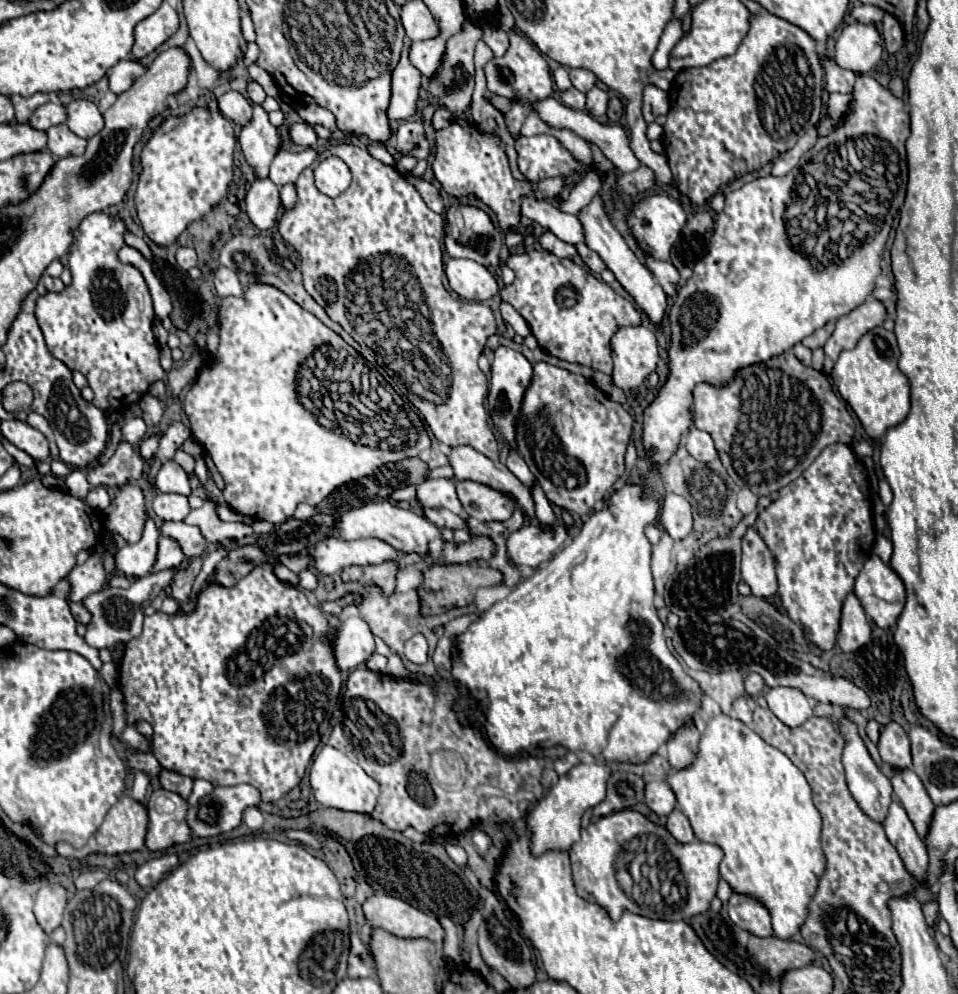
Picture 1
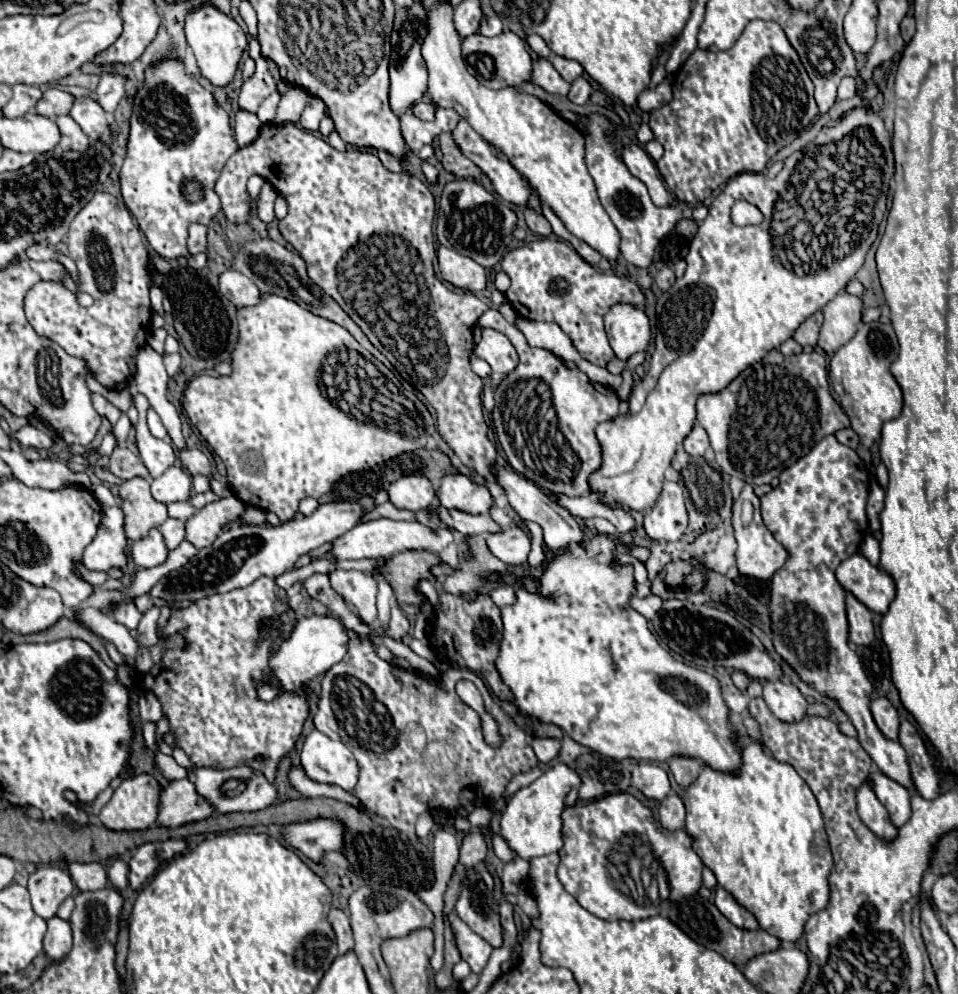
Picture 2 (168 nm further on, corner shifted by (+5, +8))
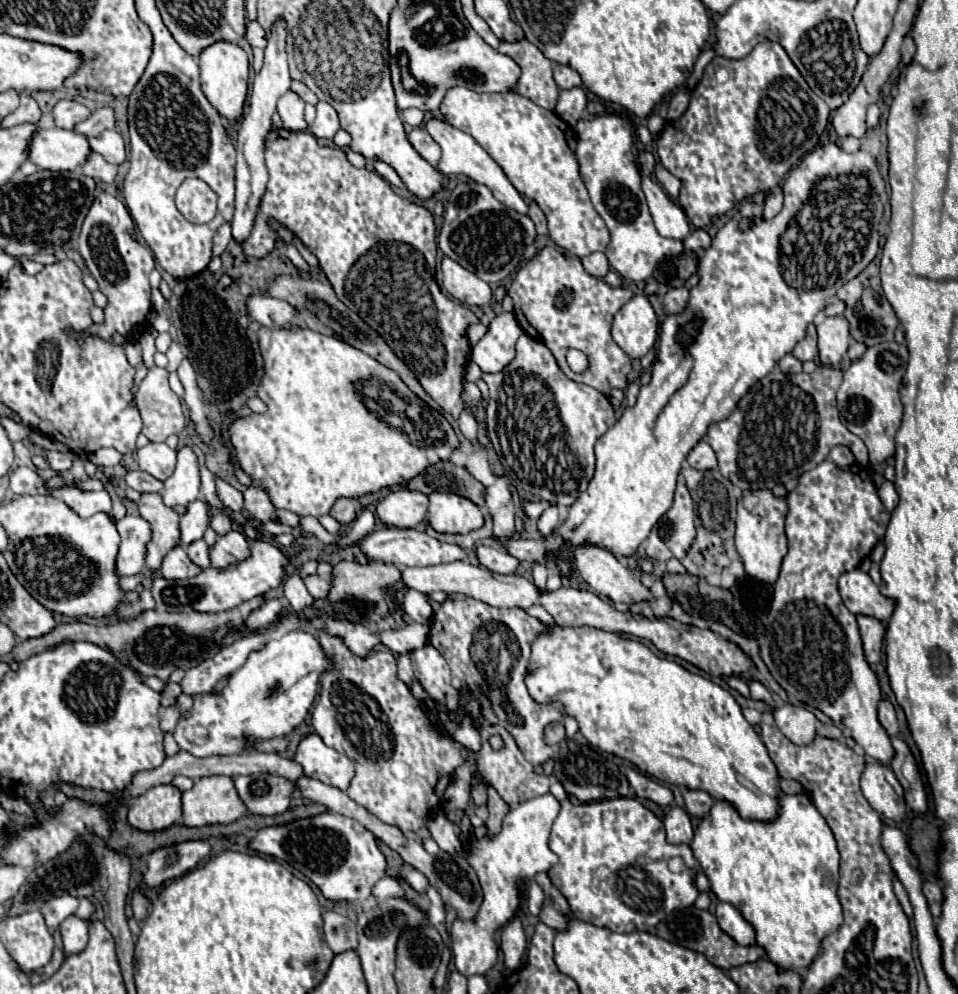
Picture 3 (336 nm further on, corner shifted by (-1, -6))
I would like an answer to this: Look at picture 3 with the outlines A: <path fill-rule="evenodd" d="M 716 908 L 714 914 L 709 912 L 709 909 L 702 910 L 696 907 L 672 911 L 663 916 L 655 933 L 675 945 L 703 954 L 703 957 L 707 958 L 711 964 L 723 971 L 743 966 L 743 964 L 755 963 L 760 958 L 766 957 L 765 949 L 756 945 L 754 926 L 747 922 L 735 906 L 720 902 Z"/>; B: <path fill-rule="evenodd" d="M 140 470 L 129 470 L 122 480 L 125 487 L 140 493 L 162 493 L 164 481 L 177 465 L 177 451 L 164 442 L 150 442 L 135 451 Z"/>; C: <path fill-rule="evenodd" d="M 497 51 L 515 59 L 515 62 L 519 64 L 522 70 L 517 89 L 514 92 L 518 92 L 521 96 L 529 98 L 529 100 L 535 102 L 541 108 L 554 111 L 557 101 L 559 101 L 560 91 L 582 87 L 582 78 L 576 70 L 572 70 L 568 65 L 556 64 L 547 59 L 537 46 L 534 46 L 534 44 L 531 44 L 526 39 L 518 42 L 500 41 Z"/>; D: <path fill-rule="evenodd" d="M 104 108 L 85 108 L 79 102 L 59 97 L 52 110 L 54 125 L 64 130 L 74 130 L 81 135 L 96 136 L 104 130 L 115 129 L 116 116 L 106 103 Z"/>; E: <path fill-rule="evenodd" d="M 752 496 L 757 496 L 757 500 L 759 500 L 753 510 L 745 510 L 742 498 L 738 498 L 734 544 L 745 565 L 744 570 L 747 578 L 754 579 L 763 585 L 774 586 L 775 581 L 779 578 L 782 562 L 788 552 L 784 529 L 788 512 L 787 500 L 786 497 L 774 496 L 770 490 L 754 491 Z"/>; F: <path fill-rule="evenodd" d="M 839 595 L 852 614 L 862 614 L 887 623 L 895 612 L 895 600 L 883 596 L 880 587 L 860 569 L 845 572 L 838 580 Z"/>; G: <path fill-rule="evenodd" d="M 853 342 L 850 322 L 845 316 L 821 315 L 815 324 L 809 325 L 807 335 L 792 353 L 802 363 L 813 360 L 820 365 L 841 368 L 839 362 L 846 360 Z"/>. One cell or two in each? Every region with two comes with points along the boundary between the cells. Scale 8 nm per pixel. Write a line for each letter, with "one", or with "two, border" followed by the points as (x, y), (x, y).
A: two, border (714, 914), (718, 925), (736, 942), (741, 945), (755, 945)
B: two, border (140, 470), (143, 469), (163, 481)
C: two, border (554, 63), (552, 78), (560, 90)
D: two, border (91, 109), (90, 113), (74, 129)
E: one
F: one
G: two, border (815, 324), (817, 343), (818, 362)

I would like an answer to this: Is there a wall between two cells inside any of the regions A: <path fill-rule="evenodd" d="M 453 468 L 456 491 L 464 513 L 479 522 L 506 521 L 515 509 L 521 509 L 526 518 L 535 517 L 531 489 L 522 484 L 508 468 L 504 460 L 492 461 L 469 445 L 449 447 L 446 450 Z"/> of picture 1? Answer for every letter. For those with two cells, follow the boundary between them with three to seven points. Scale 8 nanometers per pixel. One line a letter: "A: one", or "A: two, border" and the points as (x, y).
A: two, border (456, 481), (471, 479), (479, 483), (485, 483), (507, 493), (515, 501), (517, 508)

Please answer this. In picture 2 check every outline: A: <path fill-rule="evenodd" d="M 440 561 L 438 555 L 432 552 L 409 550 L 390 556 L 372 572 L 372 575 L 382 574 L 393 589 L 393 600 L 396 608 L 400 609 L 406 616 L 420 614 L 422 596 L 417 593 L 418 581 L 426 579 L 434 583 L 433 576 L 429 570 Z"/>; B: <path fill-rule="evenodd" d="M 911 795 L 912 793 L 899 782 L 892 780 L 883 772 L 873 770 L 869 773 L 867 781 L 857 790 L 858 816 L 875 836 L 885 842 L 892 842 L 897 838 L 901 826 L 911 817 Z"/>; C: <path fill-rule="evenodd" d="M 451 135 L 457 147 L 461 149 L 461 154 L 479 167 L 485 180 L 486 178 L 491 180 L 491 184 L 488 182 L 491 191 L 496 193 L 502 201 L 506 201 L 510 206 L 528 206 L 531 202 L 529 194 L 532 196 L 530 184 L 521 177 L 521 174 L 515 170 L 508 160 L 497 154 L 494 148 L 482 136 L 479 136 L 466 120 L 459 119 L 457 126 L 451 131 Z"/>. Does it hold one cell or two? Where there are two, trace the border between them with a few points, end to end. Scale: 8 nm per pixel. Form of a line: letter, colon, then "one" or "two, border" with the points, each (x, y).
A: one
B: two, border (867, 780), (872, 792), (898, 829)
C: one

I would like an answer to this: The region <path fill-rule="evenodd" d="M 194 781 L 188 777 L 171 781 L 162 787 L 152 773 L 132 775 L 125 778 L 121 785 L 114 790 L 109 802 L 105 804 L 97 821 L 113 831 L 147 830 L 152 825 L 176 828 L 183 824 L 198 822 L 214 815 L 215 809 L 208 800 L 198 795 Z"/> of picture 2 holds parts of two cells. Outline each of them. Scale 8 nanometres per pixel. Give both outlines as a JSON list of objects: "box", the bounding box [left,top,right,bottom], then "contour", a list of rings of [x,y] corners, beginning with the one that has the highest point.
[{"box":[97,773,162,831],"contour":[[[152,773],[132,775],[125,778],[114,790],[109,802],[105,804],[97,821],[113,831],[140,831],[156,825],[159,813],[162,785],[152,776]]]},{"box":[156,777,214,828],"contour":[[[188,777],[162,787],[156,825],[176,828],[214,815],[214,807],[195,788],[194,781]]]}]

